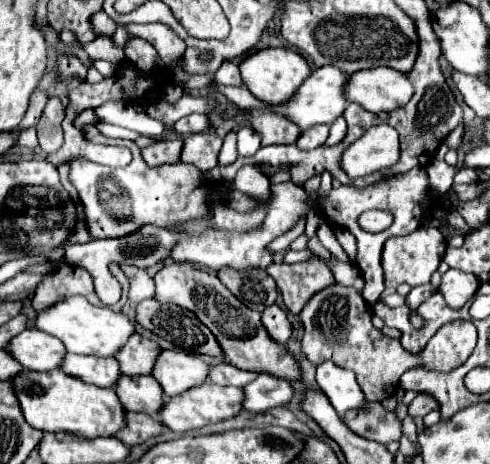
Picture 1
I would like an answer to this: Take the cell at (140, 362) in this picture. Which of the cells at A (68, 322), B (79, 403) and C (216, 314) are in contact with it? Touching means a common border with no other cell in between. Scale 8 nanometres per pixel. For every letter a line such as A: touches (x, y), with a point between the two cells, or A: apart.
A: touches (124, 344)
B: apart
C: apart

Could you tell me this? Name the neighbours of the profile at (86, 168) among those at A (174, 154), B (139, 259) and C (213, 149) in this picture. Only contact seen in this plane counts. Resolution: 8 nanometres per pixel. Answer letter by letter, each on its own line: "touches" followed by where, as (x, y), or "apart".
A: touches (158, 166)
B: touches (137, 229)
C: touches (192, 165)

